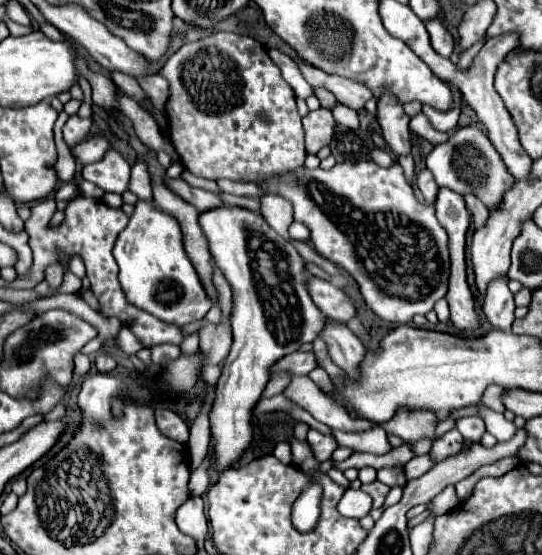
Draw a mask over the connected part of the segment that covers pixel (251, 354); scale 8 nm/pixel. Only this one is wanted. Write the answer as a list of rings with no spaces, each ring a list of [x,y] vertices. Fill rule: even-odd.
[[[220,206],[200,212],[198,222],[208,238],[216,264],[226,272],[236,296],[230,318],[234,344],[224,362],[222,376],[216,384],[216,398],[208,414],[214,448],[212,470],[222,474],[244,456],[254,440],[252,412],[270,380],[272,364],[296,352],[300,344],[318,338],[324,318],[304,286],[304,260],[258,212],[238,206]]]

